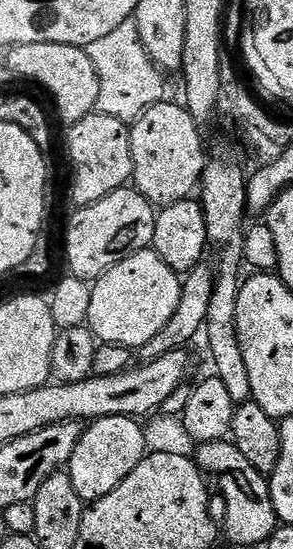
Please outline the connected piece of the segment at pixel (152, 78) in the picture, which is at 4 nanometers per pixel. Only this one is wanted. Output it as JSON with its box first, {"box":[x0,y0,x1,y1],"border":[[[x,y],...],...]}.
{"box":[87,19,166,122],"border":[[[136,19],[123,22],[123,26],[111,30],[111,34],[91,42],[87,51],[91,62],[95,62],[95,74],[99,74],[96,111],[111,118],[132,122],[138,120],[152,104],[162,103],[166,77],[147,54],[139,38]]]}

